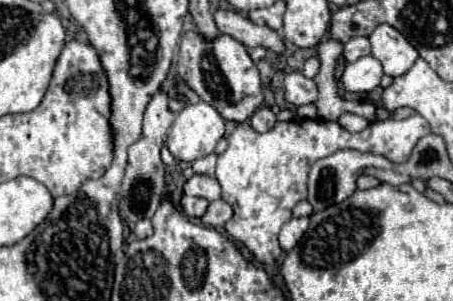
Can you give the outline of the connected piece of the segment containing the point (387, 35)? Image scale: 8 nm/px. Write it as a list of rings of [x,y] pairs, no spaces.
[[[379,24],[369,36],[369,42],[371,54],[383,64],[385,74],[393,78],[405,74],[419,58],[417,50],[405,40],[405,36],[389,24]]]

